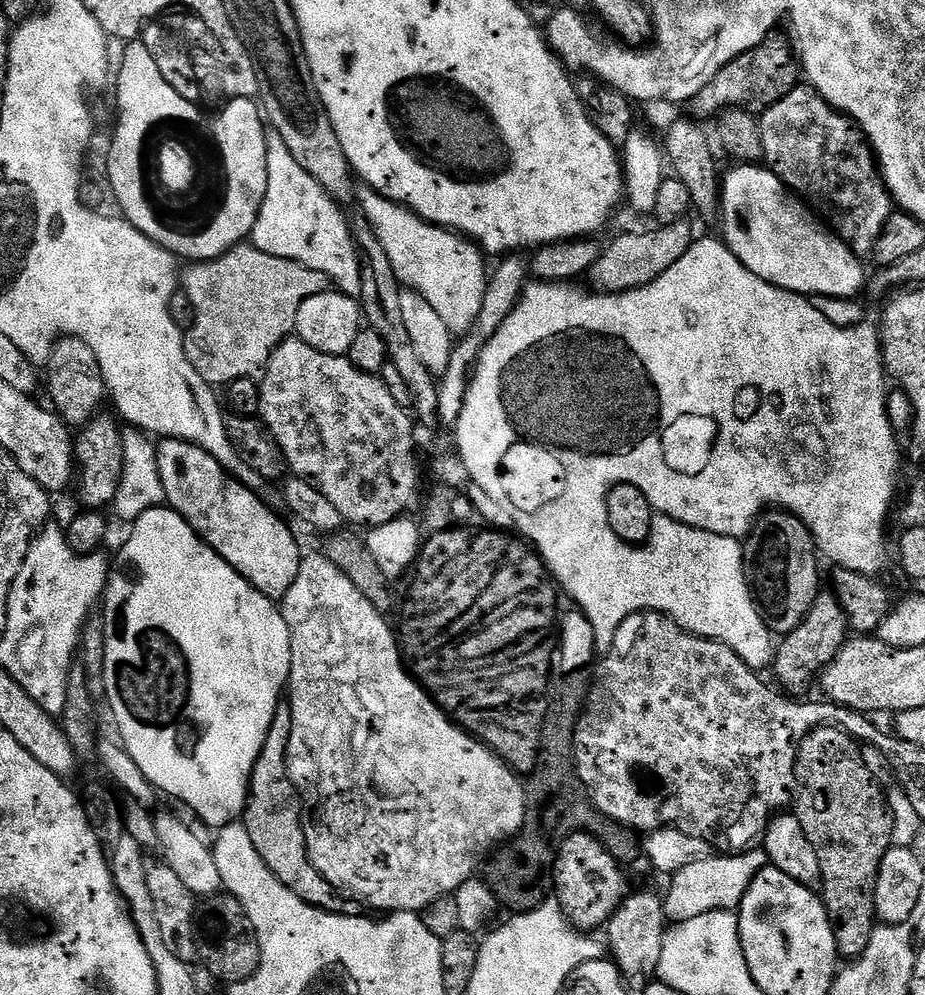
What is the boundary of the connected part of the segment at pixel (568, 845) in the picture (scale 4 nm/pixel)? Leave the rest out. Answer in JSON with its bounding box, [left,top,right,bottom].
[554,830,629,930]

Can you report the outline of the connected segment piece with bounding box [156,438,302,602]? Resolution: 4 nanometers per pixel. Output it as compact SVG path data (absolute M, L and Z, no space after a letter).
M164 438L159 441L156 457L167 503L180 516L184 516L193 530L261 594L272 597L276 602L283 601L295 588L302 571L302 551L296 545L291 530L246 485L239 484L236 481L239 479L233 473L227 472L209 452L198 445L189 444L187 440Z

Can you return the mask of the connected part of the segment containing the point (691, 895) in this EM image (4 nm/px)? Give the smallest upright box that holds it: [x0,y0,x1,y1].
[663,850,769,924]

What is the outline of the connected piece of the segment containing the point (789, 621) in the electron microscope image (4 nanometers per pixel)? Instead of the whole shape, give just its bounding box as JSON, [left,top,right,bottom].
[746,510,822,634]

